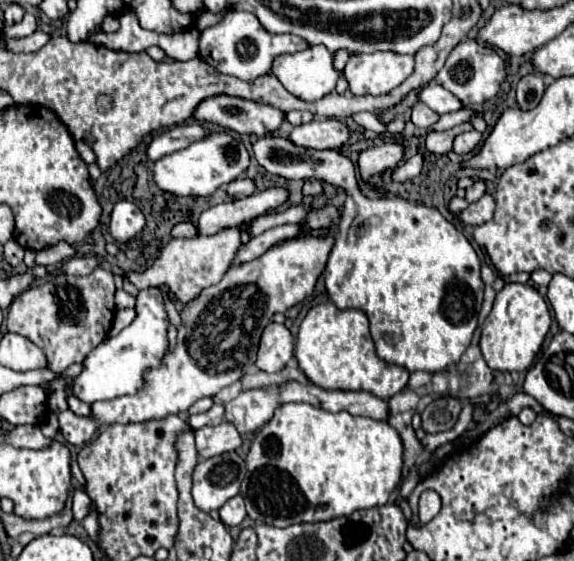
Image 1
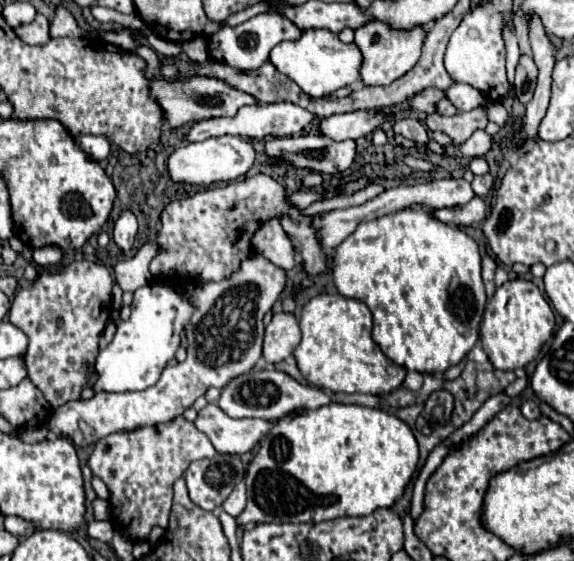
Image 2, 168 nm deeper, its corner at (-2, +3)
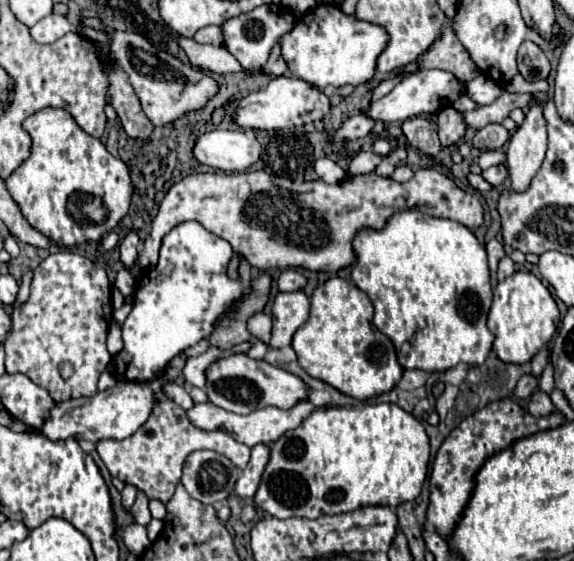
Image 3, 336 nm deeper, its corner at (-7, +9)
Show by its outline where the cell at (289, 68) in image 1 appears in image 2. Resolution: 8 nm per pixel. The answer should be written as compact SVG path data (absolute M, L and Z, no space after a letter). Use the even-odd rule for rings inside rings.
M304 30L298 40L276 44L270 52L270 62L278 72L292 78L308 96L322 98L360 80L358 68L362 64L362 54L356 44L344 44L328 30Z

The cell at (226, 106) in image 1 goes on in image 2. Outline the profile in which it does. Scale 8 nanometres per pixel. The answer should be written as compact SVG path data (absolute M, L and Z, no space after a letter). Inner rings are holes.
M140 46L134 50L138 56L142 56L148 62L148 78L156 76L156 80L152 80L152 96L158 100L158 104L164 110L166 122L174 128L188 124L188 122L198 122L198 120L206 120L206 118L220 118L220 116L236 116L238 110L242 106L254 106L258 104L250 94L240 92L232 86L228 86L222 80L216 78L190 78L184 82L166 82L162 78L158 78L158 56L152 48L148 46Z

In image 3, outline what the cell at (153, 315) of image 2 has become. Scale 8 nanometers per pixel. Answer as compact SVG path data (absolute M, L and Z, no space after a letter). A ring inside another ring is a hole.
M189 220L177 224L161 242L159 250L159 264L155 268L141 272L137 278L135 288L135 302L133 310L127 316L123 324L123 350L113 358L115 362L115 374L121 380L137 380L137 382L149 382L165 372L165 366L183 350L189 346L195 346L199 340L207 340L209 332L213 332L213 324L217 322L217 316L223 316L249 292L249 286L243 282L235 282L227 276L227 264L233 256L233 248L229 242L221 240L219 236L205 230L199 222Z

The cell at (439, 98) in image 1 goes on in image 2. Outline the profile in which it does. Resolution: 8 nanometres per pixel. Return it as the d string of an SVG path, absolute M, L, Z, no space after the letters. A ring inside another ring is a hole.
M458 82L452 84L448 90L444 90L444 98L448 98L458 112L474 110L484 102L484 96L476 88L468 84L458 84Z

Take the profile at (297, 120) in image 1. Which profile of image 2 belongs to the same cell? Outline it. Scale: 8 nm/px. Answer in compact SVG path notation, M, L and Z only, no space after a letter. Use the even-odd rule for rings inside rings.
M278 102L278 104L266 104L266 106L244 106L238 110L234 118L210 118L196 122L190 132L184 136L188 142L202 142L212 136L224 136L224 134L236 134L236 136L248 136L248 138L266 138L266 136L292 136L304 130L316 116L312 116L308 110L292 104L292 102Z

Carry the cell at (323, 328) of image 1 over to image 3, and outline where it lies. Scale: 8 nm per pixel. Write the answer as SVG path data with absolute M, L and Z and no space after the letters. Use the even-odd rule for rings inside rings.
M329 278L325 284L317 286L315 292L311 294L311 312L309 312L309 320L305 326L301 326L291 342L295 354L297 354L297 362L299 366L313 378L323 380L327 384L331 384L333 388L337 388L339 392L359 398L359 400L367 400L373 396L379 396L383 392L389 392L403 374L403 368L397 362L397 354L393 348L393 342L381 334L375 324L373 324L373 304L367 298L365 292L361 292L355 284L347 282L345 278Z

